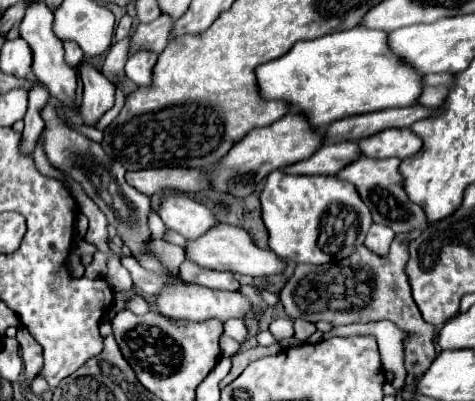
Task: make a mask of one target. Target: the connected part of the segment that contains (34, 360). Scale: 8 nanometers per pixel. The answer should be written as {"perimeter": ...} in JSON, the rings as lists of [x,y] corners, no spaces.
{"perimeter":[[[25,326],[17,328],[17,342],[21,346],[21,358],[25,364],[25,372],[27,372],[27,384],[31,384],[31,380],[35,378],[35,374],[41,370],[43,366],[43,356],[41,356],[41,346],[33,340],[33,336],[27,332]]]}

